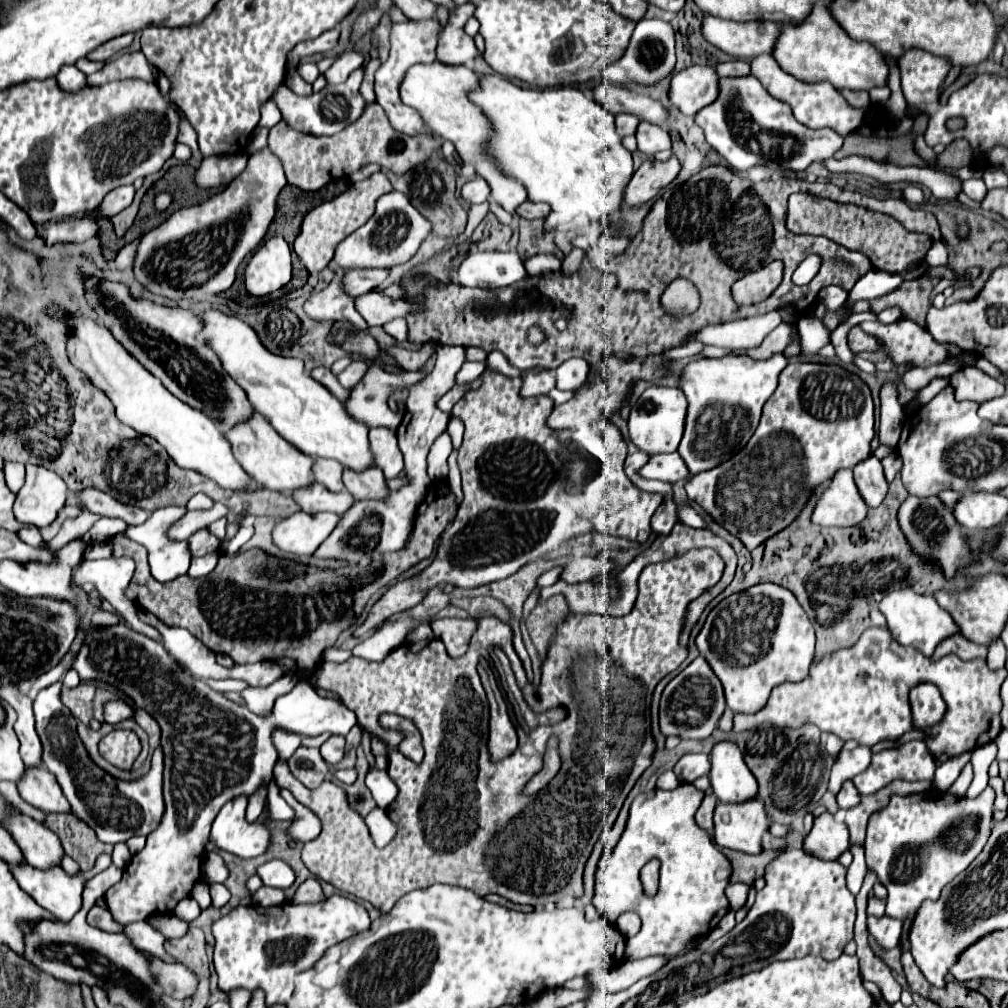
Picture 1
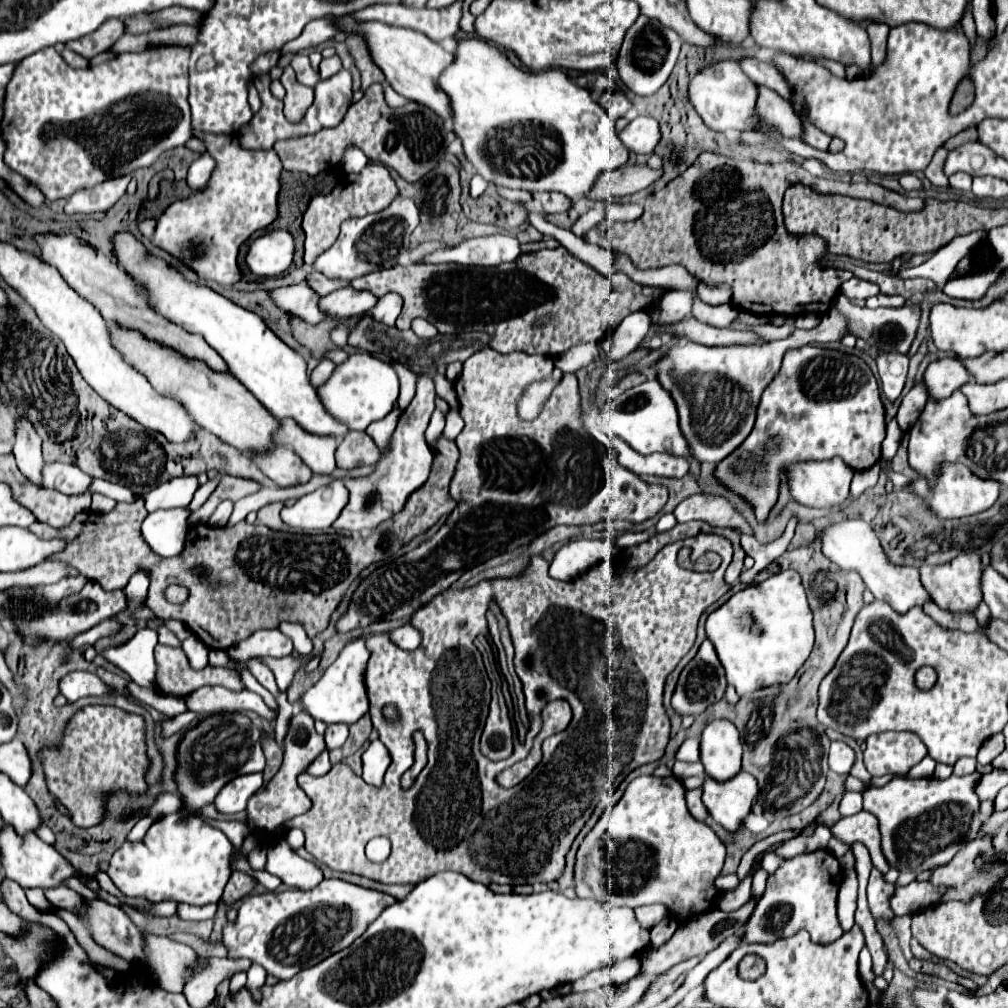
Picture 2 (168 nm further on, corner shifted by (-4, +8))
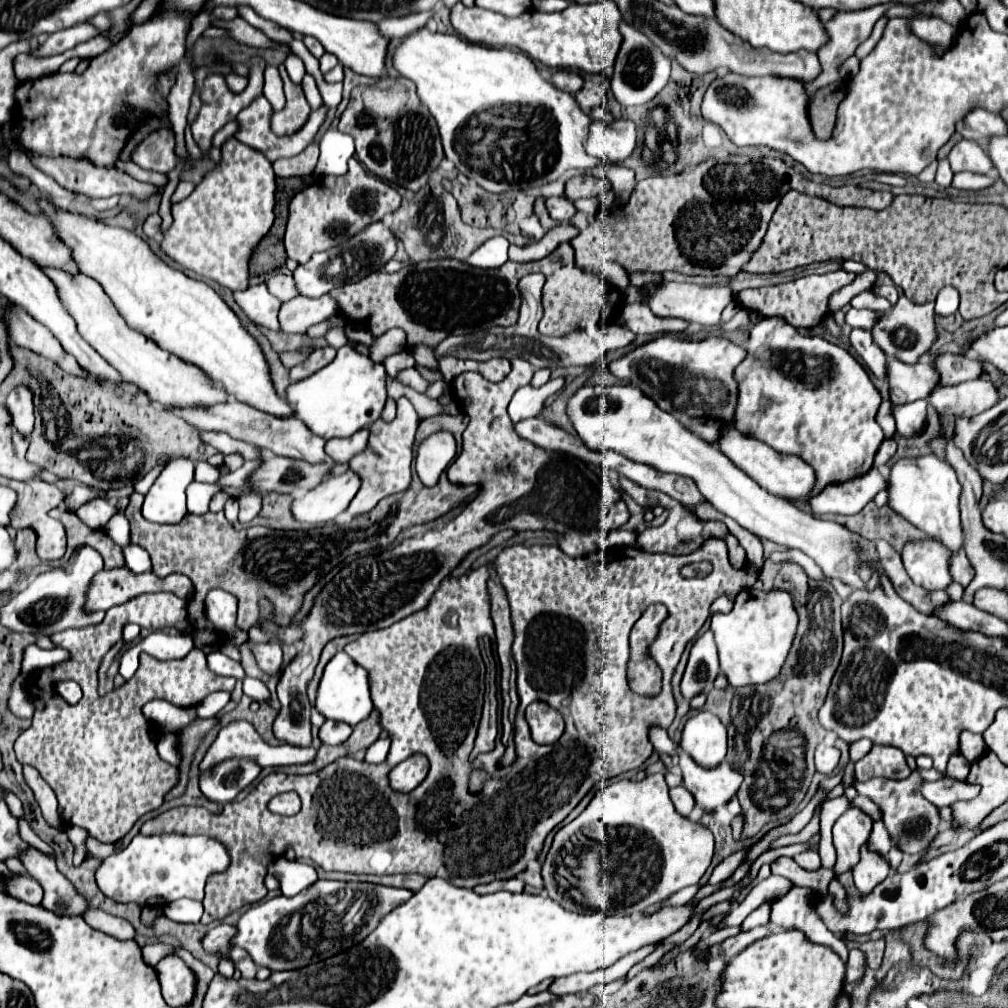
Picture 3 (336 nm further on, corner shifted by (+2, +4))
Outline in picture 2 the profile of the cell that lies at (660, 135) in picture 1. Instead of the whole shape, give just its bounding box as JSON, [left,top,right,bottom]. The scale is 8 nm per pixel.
[619,115,661,155]

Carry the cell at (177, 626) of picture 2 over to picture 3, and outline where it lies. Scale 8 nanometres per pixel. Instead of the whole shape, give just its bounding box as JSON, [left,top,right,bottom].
[1,547,103,637]

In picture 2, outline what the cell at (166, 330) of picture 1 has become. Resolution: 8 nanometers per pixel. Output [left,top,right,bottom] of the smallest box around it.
[37,235,229,373]

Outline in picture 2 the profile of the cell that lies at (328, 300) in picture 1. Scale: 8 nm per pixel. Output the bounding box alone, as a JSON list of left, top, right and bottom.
[271,283,329,323]

